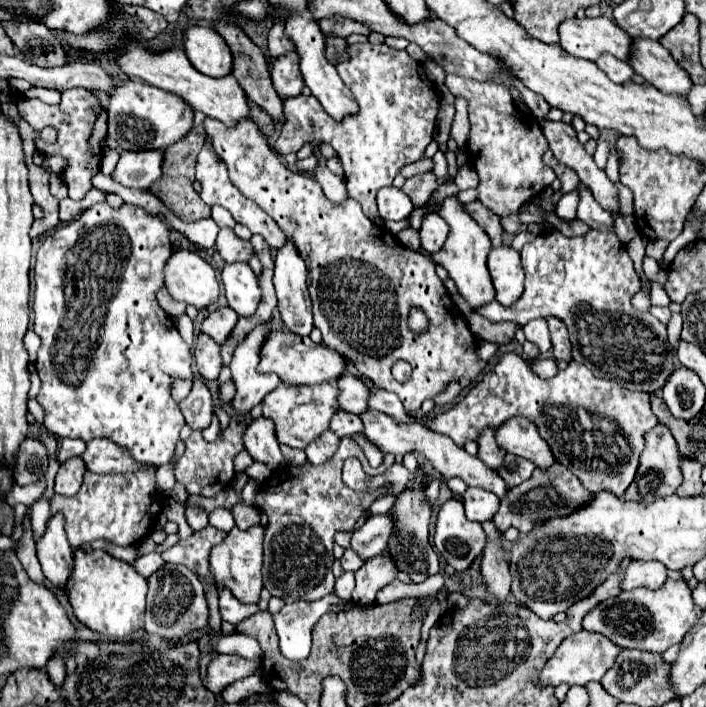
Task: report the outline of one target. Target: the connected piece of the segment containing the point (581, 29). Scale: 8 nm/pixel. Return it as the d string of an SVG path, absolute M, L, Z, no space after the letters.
M607 16L565 20L559 26L559 36L565 52L591 62L603 54L611 54L627 62L633 52L633 38L629 38L629 34Z

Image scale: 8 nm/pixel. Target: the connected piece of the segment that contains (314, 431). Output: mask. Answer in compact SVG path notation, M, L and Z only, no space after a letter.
M279 384L279 388L275 388L273 392L269 392L263 398L263 416L273 420L277 440L281 444L291 446L291 448L305 448L313 440L317 440L317 436L321 436L321 432L329 430L329 420L333 418L335 412L337 412L337 388L333 384L319 384L315 388L311 388L311 386L287 386L287 384Z

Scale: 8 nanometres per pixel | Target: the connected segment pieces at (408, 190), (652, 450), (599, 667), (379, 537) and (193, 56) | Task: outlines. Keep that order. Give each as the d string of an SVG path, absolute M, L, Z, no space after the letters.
M423 172L415 174L405 180L403 192L409 196L415 206L423 206L431 196L431 192L437 188L435 174L433 172Z
M657 424L657 428L651 428L645 434L645 448L641 452L637 476L633 484L627 488L623 498L637 500L637 502L653 502L655 498L665 498L675 494L677 486L681 484L681 470L679 470L679 454L677 454L677 442L673 440L673 434L663 424Z
M577 632L569 638L565 638L557 652L547 660L547 664L543 666L543 672L539 674L539 682L545 686L557 686L561 682L567 684L579 684L585 686L589 680L601 680L603 674L613 666L613 660L621 654L623 648L617 648L617 644L613 644L609 638L597 634L597 632Z
M371 514L363 526L351 532L351 550L355 550L363 560L381 554L387 548L387 540L393 534L393 516Z
M189 26L183 32L183 46L189 62L205 76L221 78L231 74L231 52L225 40L209 26Z

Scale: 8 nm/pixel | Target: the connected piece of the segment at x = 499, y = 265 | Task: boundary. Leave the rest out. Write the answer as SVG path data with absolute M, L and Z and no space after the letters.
M511 246L493 248L487 258L487 266L493 278L497 300L505 306L513 304L523 292L523 268L519 252Z

